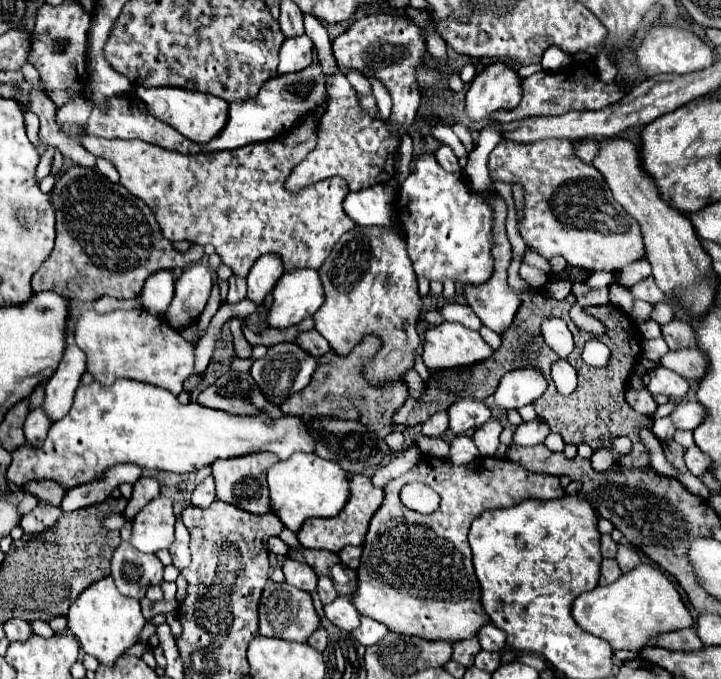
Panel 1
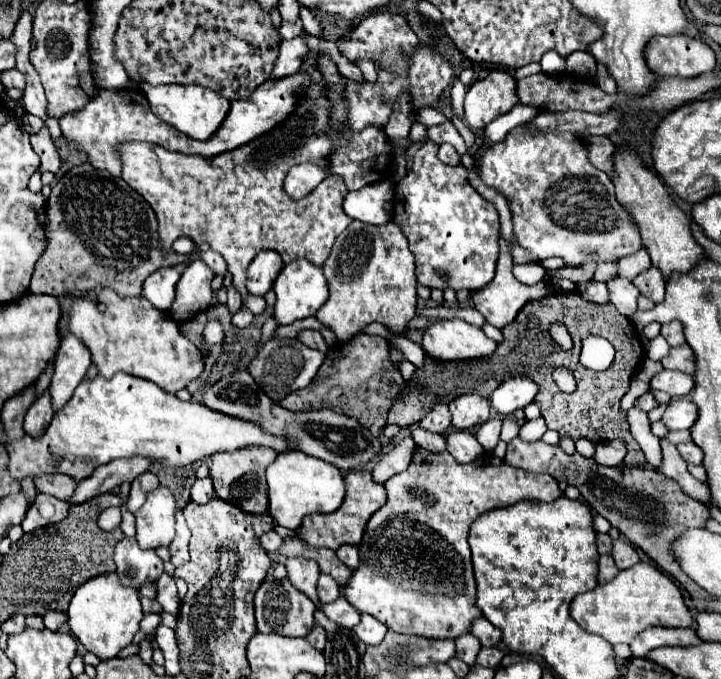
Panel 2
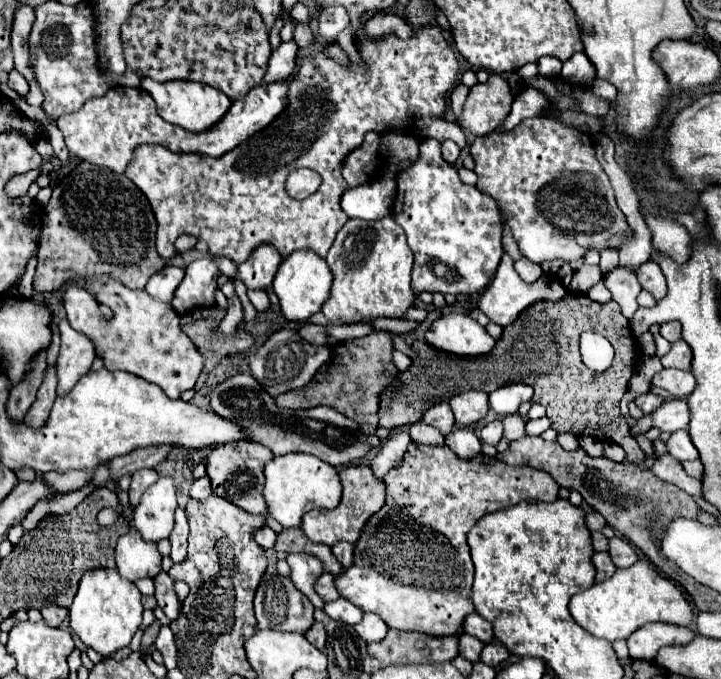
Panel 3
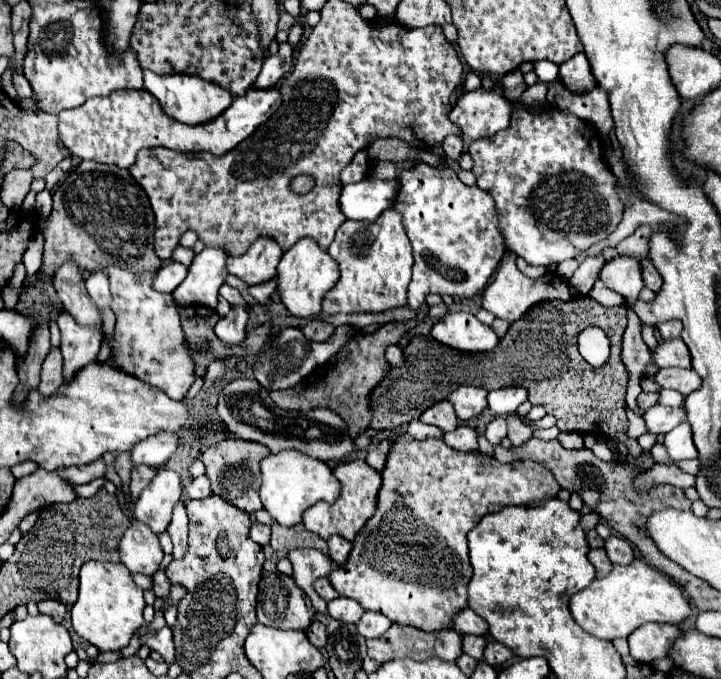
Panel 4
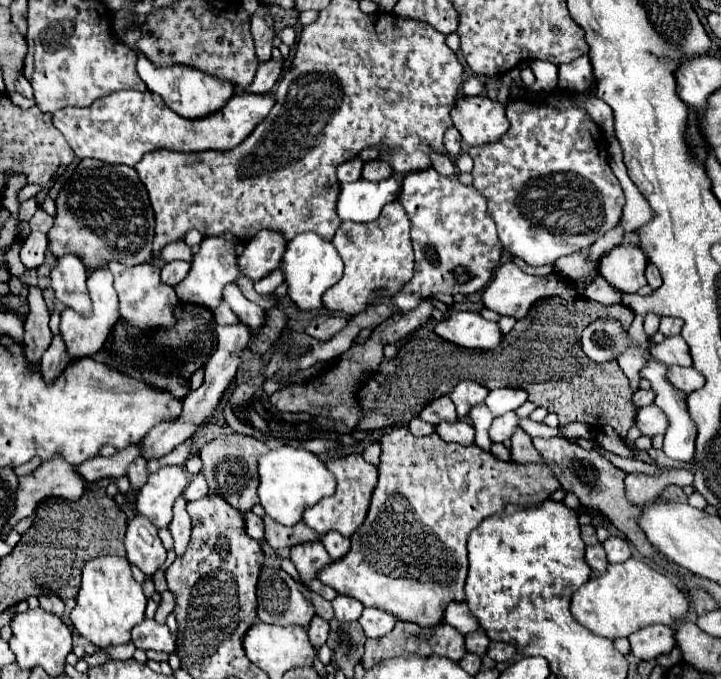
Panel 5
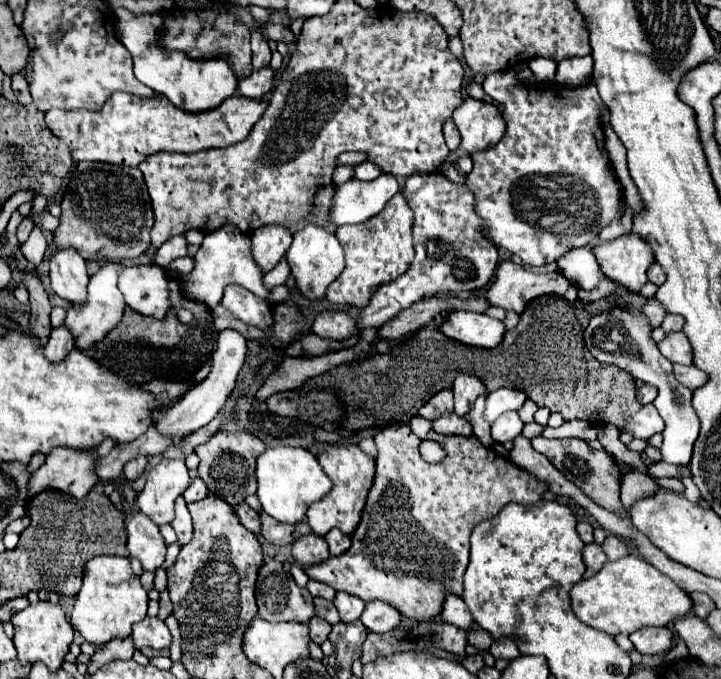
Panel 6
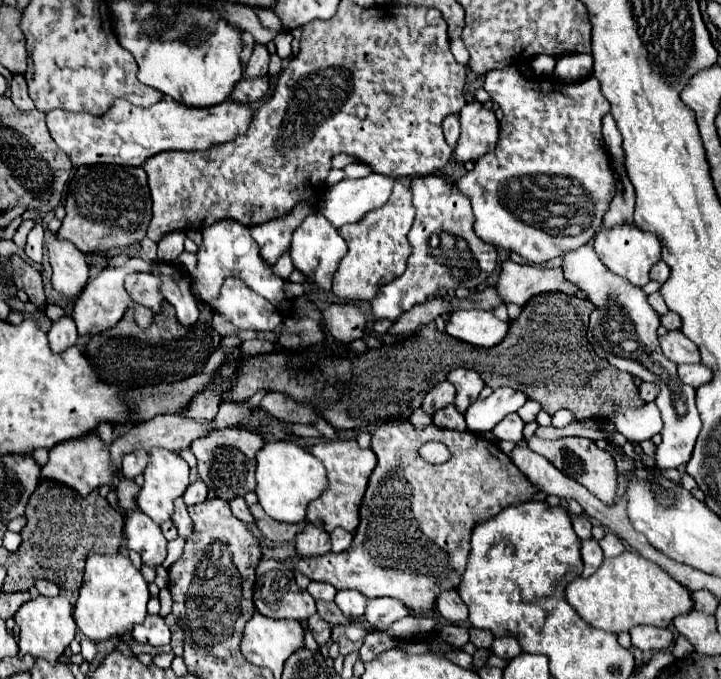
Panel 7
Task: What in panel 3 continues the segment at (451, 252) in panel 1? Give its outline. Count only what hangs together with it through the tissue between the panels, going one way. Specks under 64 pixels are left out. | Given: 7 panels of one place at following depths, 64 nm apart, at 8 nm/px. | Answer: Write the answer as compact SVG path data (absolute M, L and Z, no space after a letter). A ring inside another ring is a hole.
M422 142L420 158L398 174L398 194L394 200L394 218L404 228L408 246L414 252L414 270L412 270L412 292L418 298L422 292L440 292L440 294L464 294L474 296L484 290L492 280L502 250L502 218L494 198L480 192L476 186L468 186L458 178L458 172L452 164L442 158L438 142Z

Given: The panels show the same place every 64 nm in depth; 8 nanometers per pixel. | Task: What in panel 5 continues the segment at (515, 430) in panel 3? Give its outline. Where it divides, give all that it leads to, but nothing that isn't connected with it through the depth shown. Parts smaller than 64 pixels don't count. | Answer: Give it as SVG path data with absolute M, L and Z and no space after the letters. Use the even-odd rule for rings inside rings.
M518 428L512 436L512 460L514 462L534 462L534 464L540 464L540 466L546 466L542 456L538 454L538 450L532 446L532 438L522 430Z

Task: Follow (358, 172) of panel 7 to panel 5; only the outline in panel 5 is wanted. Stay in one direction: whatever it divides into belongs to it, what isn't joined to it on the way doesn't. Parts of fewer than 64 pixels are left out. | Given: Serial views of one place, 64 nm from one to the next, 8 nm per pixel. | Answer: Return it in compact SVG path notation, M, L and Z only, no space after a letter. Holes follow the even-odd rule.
M366 162L364 164L364 168L362 168L362 178L364 180L382 180L382 178L388 178L388 176L392 176L392 172L390 172L390 166L386 166L384 162Z

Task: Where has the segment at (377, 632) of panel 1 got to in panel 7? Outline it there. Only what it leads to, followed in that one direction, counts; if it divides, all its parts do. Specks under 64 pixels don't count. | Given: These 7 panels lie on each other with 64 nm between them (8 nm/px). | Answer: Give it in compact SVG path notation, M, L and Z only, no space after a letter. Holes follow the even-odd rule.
M374 598L368 600L366 620L376 628L388 628L392 622L410 614L410 608L396 598Z

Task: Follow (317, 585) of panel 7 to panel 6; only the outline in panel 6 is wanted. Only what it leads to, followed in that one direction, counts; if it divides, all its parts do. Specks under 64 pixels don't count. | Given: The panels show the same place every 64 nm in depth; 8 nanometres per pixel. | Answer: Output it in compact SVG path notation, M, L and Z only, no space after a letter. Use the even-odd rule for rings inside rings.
M310 580L306 588L308 588L308 592L312 596L320 596L320 598L326 598L326 600L334 600L334 596L336 596L336 590L332 586L322 584L322 582L316 582L316 580Z

